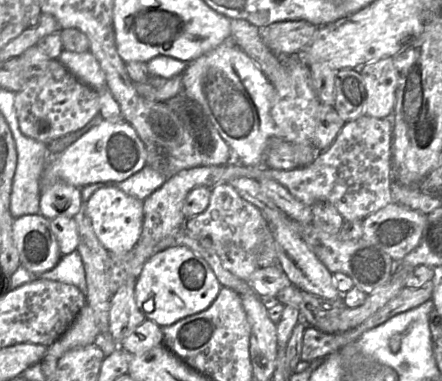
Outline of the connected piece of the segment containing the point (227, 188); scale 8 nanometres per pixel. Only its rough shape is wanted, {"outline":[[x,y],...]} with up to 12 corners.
{"outline":[[229,182],[187,218],[222,266],[248,281],[271,233],[261,211]]}

